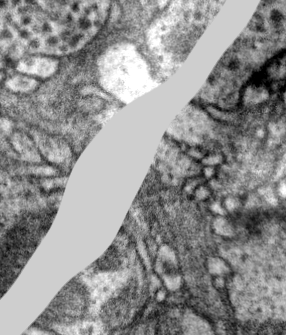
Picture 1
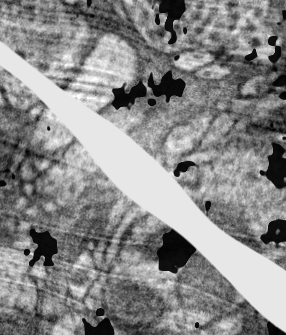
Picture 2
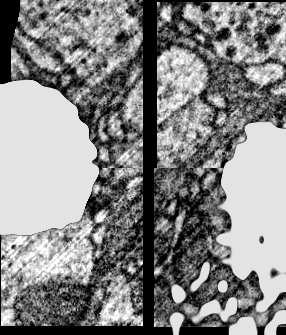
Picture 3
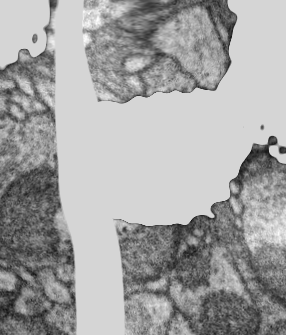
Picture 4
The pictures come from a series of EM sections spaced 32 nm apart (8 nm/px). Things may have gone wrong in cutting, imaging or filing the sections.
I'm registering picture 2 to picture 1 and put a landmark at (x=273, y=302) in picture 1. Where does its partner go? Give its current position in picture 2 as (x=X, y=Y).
(x=0, y=301)

